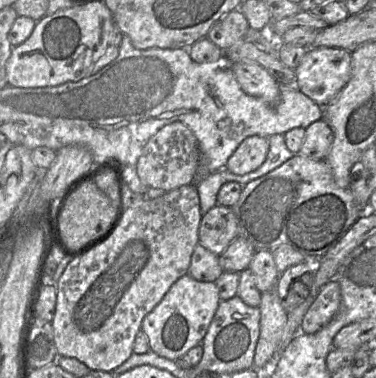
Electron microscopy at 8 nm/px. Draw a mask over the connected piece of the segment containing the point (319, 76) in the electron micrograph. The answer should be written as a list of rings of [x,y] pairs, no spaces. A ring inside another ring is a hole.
[[[308,47],[294,71],[299,91],[324,107],[348,83],[351,53],[333,47]]]

